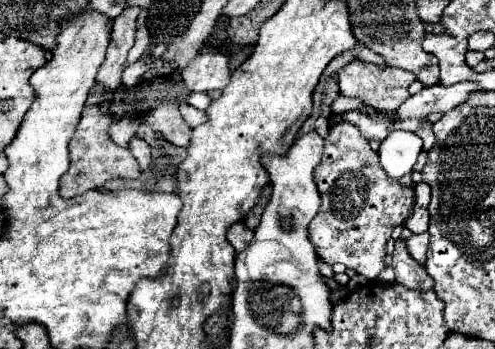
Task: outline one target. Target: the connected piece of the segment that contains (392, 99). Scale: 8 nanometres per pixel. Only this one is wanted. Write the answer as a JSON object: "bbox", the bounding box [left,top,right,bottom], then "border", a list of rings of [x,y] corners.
{"bbox":[338,60,416,114],"border":[[[354,60],[348,66],[344,66],[344,70],[338,76],[338,84],[340,84],[340,94],[342,96],[358,96],[366,102],[366,106],[376,108],[378,112],[386,112],[386,114],[394,114],[402,102],[406,102],[410,98],[408,86],[416,80],[416,76],[412,72],[406,72],[402,68],[392,68],[392,66],[376,66],[376,64],[366,64],[362,60]]]}

